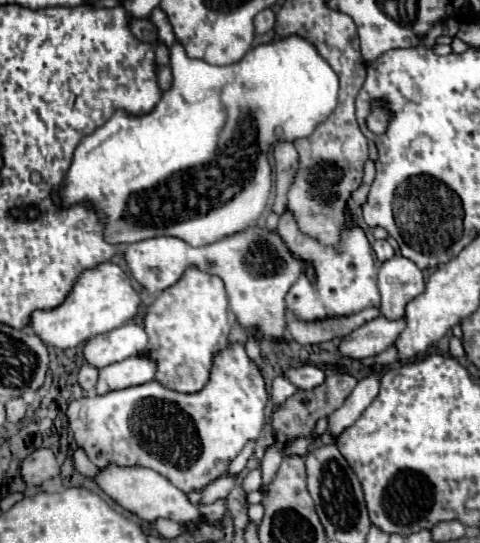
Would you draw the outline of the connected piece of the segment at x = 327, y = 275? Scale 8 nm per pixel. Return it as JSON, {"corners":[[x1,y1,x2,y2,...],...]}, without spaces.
{"corners":[[346,209,346,223,342,229,342,239,340,239,340,245,336,245,336,247,322,245,318,239,302,233,290,211,284,211,280,215,278,235,288,245,288,251,302,263,310,265,314,271,314,277,308,277,308,273,306,273,308,267,302,267,302,275,292,285,292,289,286,293,288,311,296,319,322,321,328,317,346,317,346,315,364,311,368,307,380,305,380,293,378,293,378,283,376,283,378,271,374,265,374,251,366,239,364,229,352,219,350,209]]}

